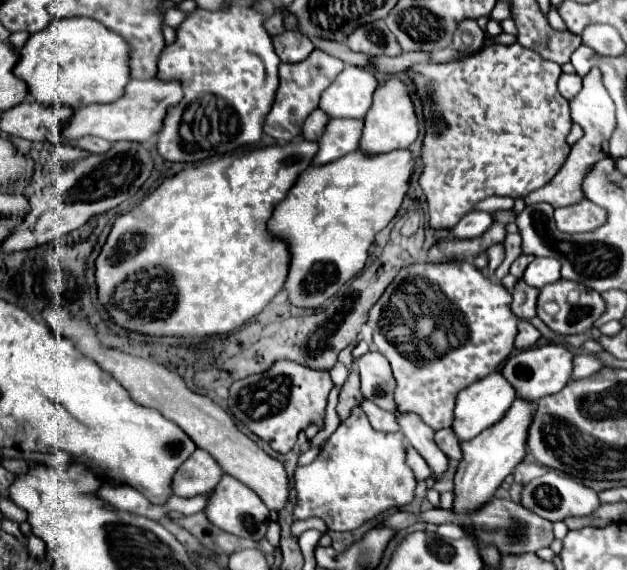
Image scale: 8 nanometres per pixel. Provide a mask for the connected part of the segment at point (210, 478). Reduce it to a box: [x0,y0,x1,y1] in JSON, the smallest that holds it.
[172,449,224,497]

